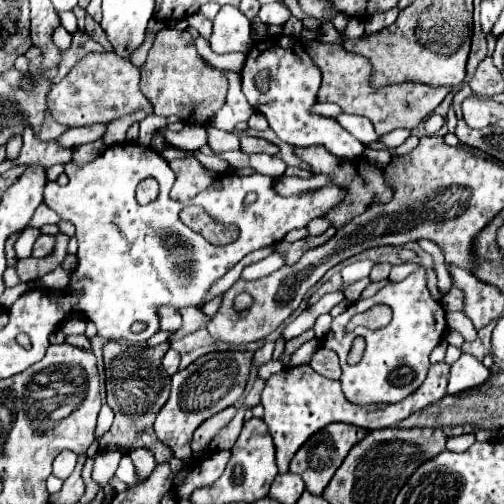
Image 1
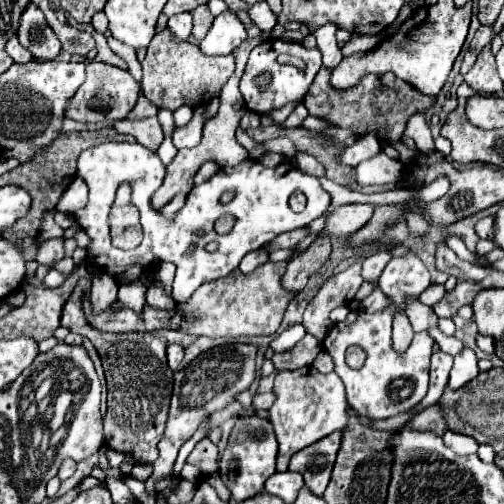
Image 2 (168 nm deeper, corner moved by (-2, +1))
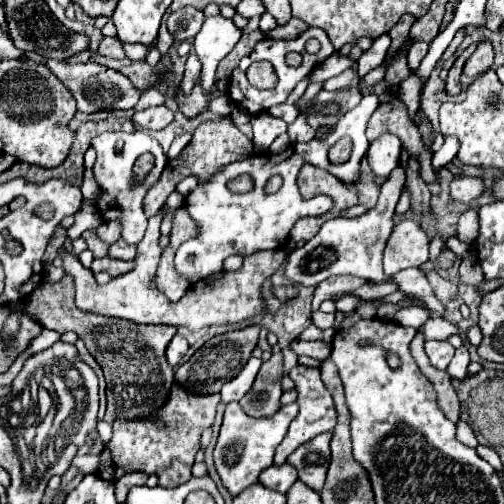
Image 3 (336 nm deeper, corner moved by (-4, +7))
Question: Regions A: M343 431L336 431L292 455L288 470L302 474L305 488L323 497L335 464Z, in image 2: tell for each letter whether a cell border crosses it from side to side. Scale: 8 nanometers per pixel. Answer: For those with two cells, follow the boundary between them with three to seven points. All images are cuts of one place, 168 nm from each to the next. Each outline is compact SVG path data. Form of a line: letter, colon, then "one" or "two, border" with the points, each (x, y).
A: one

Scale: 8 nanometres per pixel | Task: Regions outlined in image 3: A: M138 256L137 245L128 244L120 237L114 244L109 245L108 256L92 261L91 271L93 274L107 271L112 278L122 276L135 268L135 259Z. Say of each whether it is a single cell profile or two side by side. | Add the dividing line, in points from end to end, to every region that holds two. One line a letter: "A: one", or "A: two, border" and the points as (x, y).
A: two, border (108, 255), (117, 259), (134, 260)

